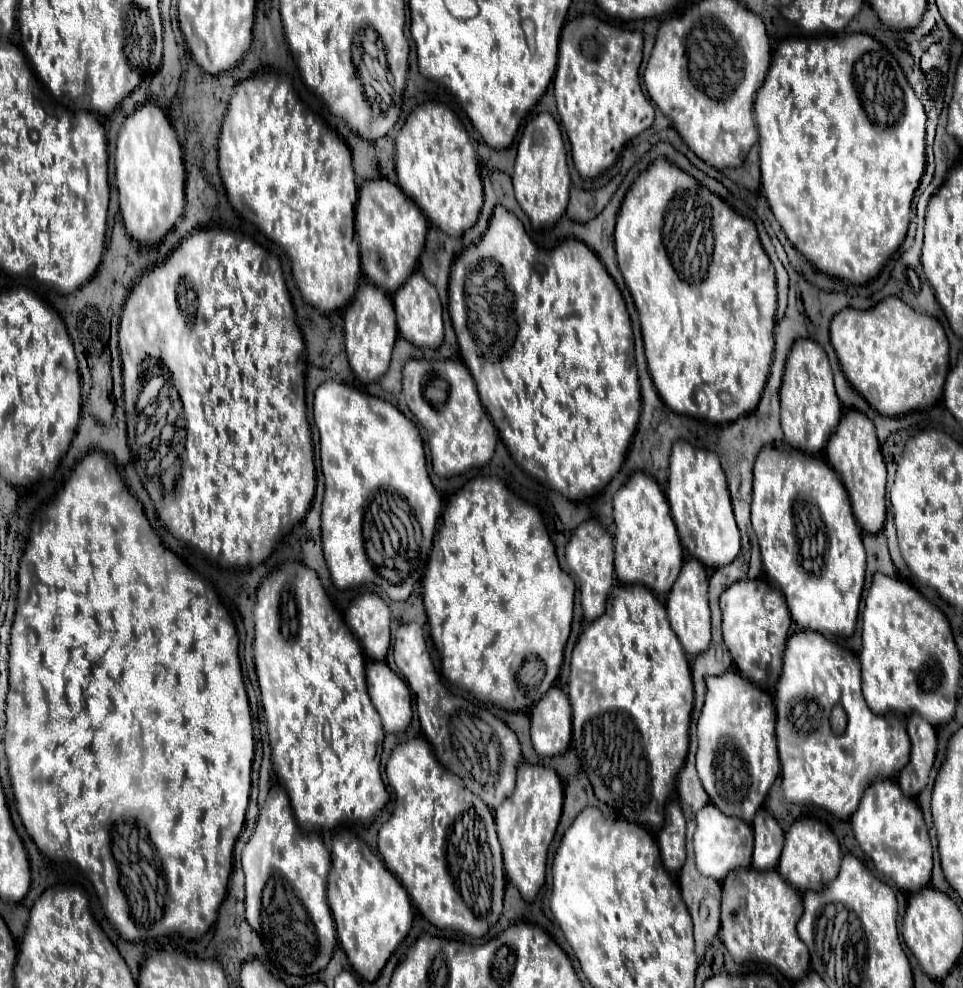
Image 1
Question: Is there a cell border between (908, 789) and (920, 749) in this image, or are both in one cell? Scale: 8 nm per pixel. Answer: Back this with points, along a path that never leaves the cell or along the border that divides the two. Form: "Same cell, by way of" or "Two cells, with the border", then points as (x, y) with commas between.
Same cell, by way of (909, 790), (919, 785)

